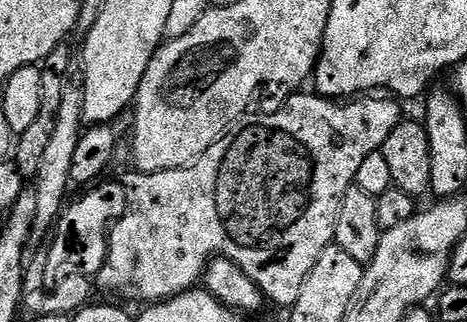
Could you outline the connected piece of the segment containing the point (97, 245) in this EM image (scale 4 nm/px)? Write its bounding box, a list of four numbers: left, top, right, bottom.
[44,180,129,284]

